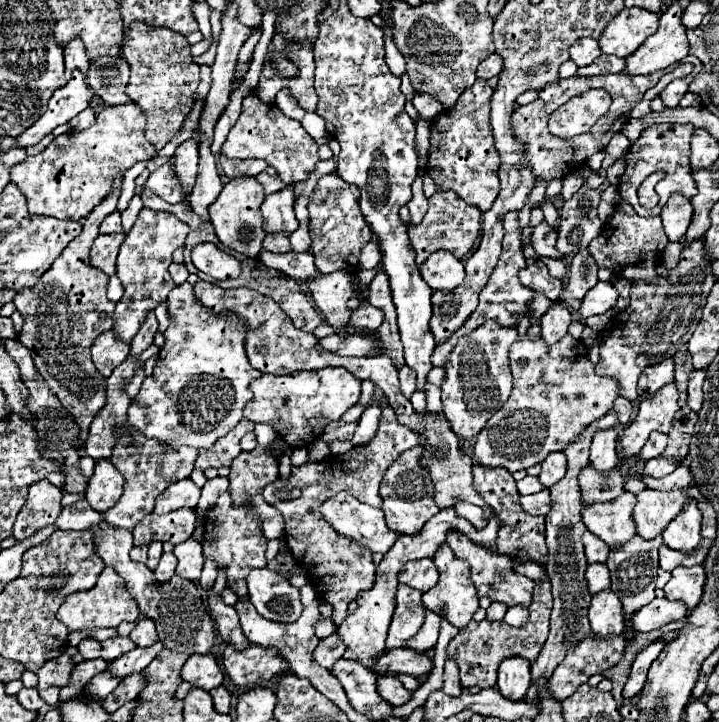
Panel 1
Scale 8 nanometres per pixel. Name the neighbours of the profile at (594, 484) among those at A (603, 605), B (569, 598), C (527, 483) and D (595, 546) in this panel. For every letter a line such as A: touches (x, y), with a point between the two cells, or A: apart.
A: apart
B: touches (579, 485)
C: apart
D: apart

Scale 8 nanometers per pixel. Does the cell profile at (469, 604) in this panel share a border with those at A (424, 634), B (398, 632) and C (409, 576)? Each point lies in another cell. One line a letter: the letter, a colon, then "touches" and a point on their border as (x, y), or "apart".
A: touches (432, 610)
B: touches (421, 601)
C: touches (438, 575)

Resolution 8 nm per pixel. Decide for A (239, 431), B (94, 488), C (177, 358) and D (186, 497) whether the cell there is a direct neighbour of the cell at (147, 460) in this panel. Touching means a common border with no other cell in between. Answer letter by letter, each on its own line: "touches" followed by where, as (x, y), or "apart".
A: touches (196, 458)
B: touches (122, 486)
C: touches (160, 439)
D: touches (166, 488)

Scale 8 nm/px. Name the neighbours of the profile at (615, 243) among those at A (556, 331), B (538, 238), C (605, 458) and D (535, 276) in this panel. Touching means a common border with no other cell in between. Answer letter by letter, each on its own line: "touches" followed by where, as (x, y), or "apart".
A: apart
B: apart
C: apart
D: apart

